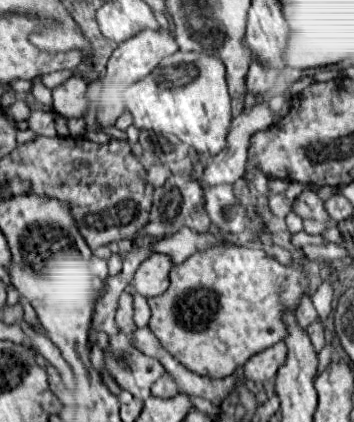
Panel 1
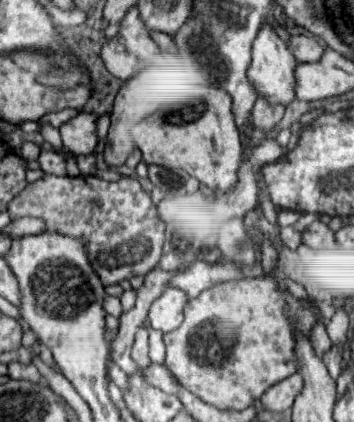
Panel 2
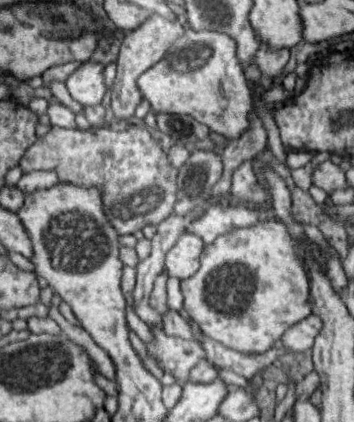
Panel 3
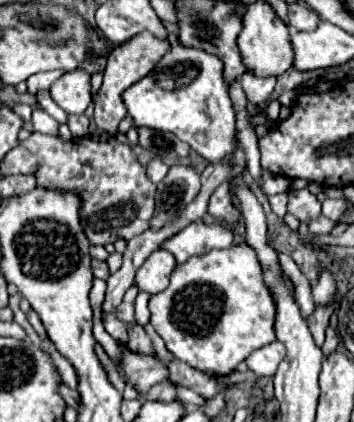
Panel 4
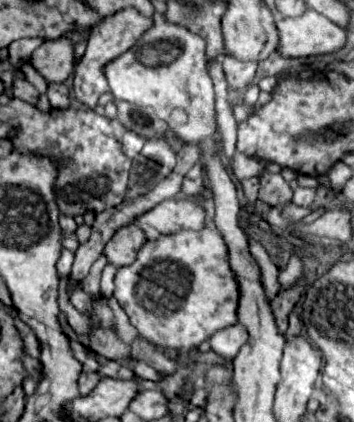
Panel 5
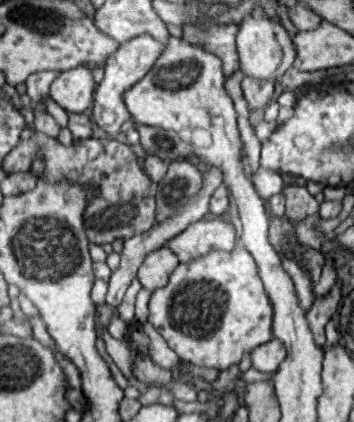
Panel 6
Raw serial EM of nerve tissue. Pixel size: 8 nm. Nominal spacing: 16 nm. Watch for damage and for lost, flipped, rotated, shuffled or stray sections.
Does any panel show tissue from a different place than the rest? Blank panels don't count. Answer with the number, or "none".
none

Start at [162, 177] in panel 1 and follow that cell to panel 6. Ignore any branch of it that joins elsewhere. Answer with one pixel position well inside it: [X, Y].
[155, 168]

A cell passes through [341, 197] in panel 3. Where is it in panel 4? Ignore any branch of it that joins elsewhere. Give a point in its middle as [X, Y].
[319, 227]

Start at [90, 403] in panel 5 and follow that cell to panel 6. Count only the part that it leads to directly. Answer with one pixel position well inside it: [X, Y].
[154, 421]

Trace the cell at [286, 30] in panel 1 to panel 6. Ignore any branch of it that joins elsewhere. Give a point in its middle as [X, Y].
[266, 51]

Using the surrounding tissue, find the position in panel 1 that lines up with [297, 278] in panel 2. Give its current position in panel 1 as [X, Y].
[284, 246]

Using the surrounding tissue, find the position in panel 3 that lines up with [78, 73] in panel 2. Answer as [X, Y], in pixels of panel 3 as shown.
[82, 25]

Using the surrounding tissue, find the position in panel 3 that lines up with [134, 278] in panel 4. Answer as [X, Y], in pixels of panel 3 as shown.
[164, 263]

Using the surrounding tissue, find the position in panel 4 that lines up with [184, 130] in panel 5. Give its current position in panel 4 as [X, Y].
[207, 151]

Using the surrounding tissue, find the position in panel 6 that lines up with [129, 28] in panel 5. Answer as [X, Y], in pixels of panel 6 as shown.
[145, 53]

